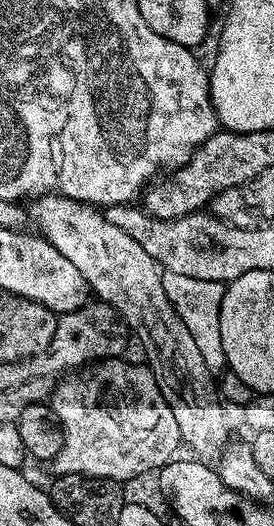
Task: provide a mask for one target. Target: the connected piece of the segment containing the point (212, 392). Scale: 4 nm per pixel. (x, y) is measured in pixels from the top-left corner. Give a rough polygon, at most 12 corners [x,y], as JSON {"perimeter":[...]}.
{"perimeter":[[49,193],[35,230],[140,338],[183,446],[230,442],[214,373],[164,271],[95,206]]}

